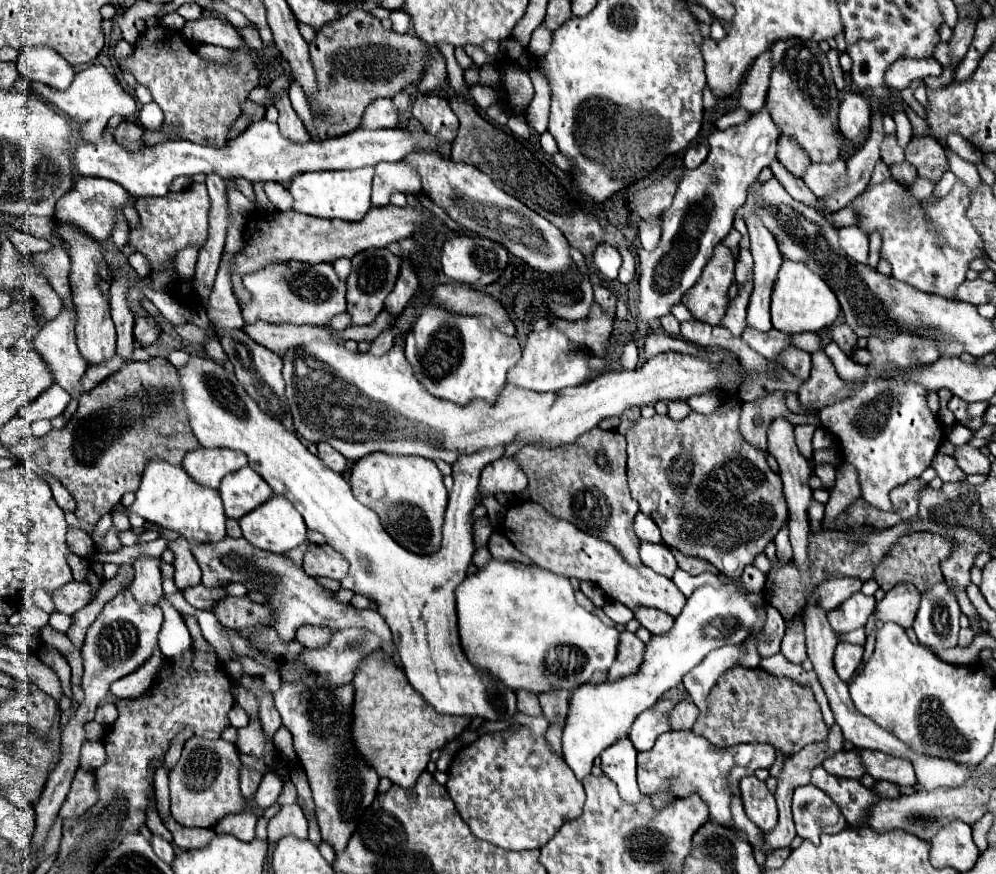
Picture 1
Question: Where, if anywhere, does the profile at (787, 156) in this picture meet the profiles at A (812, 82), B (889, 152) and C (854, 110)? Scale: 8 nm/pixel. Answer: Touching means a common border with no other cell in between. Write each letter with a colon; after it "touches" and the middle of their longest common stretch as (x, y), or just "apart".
A: touches (798, 146)
B: apart
C: apart

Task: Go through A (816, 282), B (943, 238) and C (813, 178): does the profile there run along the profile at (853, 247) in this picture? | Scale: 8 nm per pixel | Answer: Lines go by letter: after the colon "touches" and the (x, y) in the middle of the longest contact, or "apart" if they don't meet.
A: apart
B: touches (863, 230)
C: apart

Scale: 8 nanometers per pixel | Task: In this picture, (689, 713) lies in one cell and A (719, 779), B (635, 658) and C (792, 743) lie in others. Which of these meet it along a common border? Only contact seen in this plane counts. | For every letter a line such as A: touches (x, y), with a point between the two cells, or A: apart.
A: touches (680, 730)
B: apart
C: touches (695, 721)

